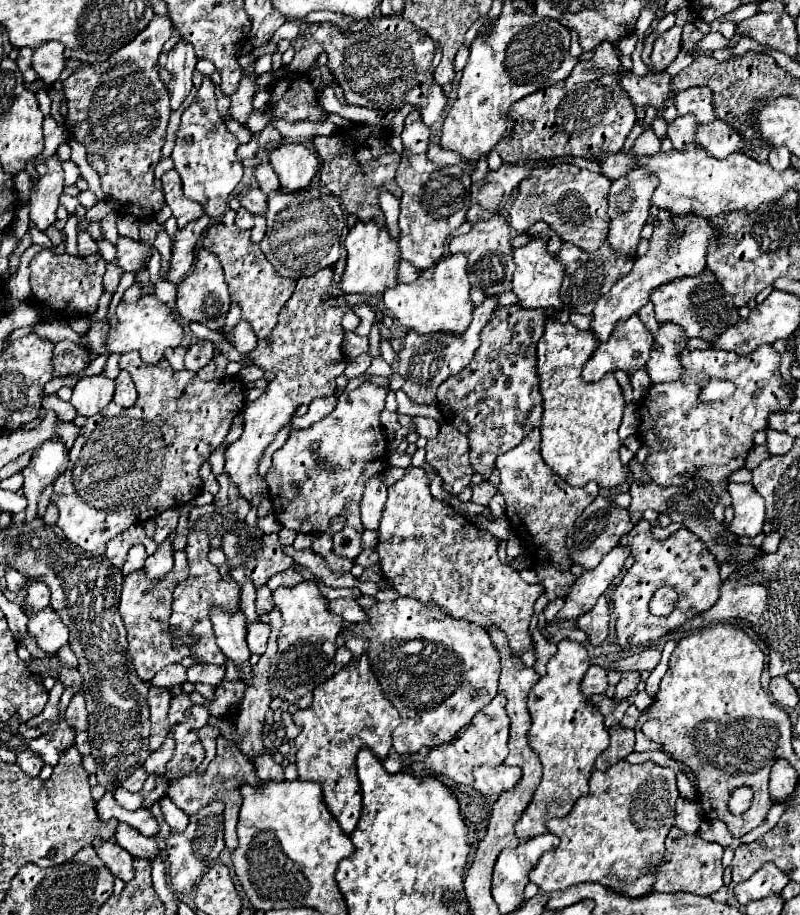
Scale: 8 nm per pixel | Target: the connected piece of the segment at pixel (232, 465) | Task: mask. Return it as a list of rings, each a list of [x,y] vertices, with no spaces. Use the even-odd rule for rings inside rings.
[[[323,268],[309,278],[299,278],[293,296],[279,310],[279,320],[277,320],[277,326],[273,328],[271,336],[267,340],[259,340],[257,348],[249,354],[255,360],[255,366],[273,374],[273,380],[269,382],[267,392],[261,398],[257,398],[255,402],[249,402],[245,406],[245,410],[243,410],[243,418],[245,418],[243,434],[225,452],[225,472],[231,478],[231,482],[235,482],[235,486],[239,488],[239,494],[247,500],[251,500],[257,494],[267,494],[267,484],[261,478],[261,474],[257,472],[257,468],[259,468],[259,462],[263,458],[265,448],[275,440],[275,434],[289,422],[289,418],[295,414],[295,410],[301,404],[311,404],[315,398],[333,396],[335,390],[337,390],[335,378],[339,374],[343,374],[343,370],[345,370],[347,360],[345,360],[345,354],[341,350],[341,340],[343,340],[345,332],[343,332],[343,326],[341,326],[341,318],[349,310],[349,306],[347,304],[335,304],[329,298],[331,280],[333,280],[333,268]]]

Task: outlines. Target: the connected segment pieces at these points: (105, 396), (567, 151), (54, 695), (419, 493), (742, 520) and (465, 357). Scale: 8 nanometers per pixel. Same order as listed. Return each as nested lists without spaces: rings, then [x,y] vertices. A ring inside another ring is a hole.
[[[101,374],[91,378],[81,378],[73,388],[71,404],[77,408],[79,416],[89,418],[101,412],[113,400],[113,392],[115,392],[115,382]]]
[[[603,42],[595,48],[595,56],[589,62],[579,62],[573,68],[567,80],[515,102],[508,113],[515,122],[513,132],[495,146],[501,160],[531,160],[531,156],[557,158],[563,154],[591,160],[591,156],[599,152],[597,148],[619,152],[637,116],[631,100],[627,100],[619,88],[617,68],[621,68],[621,62],[613,44]]]
[[[55,670],[47,672],[47,676],[55,678],[55,686],[49,692],[49,702],[47,702],[45,710],[39,716],[35,716],[31,720],[31,724],[45,722],[45,724],[49,724],[49,730],[43,736],[31,740],[29,748],[33,752],[43,754],[43,762],[47,762],[49,766],[55,766],[61,758],[61,752],[65,752],[71,744],[75,744],[75,732],[71,732],[71,728],[63,716],[59,718],[59,702],[61,702],[65,684],[59,680],[59,674]]]
[[[409,466],[405,476],[389,488],[389,498],[379,528],[377,552],[383,576],[393,584],[399,596],[409,596],[423,604],[435,604],[451,618],[471,620],[483,628],[491,624],[499,626],[507,634],[513,654],[519,656],[525,666],[533,666],[535,654],[529,624],[533,618],[533,606],[537,598],[545,592],[545,588],[541,584],[527,584],[515,568],[499,560],[497,538],[493,534],[479,530],[473,522],[457,514],[451,506],[445,506],[441,504],[441,500],[435,500],[429,492],[429,478],[423,468]]]
[[[731,482],[727,490],[733,498],[733,510],[735,510],[731,532],[749,538],[761,534],[765,524],[765,500],[759,496],[753,484]]]
[[[495,296],[485,298],[485,302],[473,310],[473,322],[467,328],[467,332],[463,332],[463,336],[419,336],[417,332],[411,332],[411,330],[407,332],[403,340],[403,348],[397,354],[399,356],[397,372],[405,378],[405,384],[401,390],[409,396],[413,404],[437,402],[435,392],[441,386],[441,382],[445,382],[453,374],[459,374],[459,370],[463,370],[471,362],[471,356],[479,348],[479,332],[491,320],[491,314],[495,308],[497,308]]]

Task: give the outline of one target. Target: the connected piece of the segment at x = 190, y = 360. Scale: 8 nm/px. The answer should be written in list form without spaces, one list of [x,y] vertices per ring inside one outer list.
[[[199,340],[195,346],[191,346],[187,350],[187,356],[185,356],[185,368],[191,370],[191,372],[197,372],[201,370],[203,366],[207,366],[211,360],[213,360],[213,350],[215,346],[209,342],[209,340]]]

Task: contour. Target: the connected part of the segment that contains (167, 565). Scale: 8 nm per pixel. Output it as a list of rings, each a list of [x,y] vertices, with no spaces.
[[[165,540],[157,546],[155,554],[151,554],[145,562],[145,572],[151,578],[163,578],[173,568],[173,544],[171,540]]]

